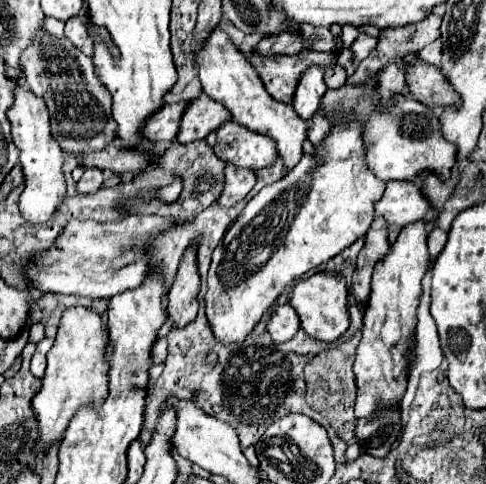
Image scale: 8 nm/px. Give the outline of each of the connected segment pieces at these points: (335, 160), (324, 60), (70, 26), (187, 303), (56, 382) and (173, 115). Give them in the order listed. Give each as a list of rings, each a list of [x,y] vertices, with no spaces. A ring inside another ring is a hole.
[[[340,118],[336,126],[332,126],[332,130],[324,136],[324,140],[314,148],[314,154],[304,152],[294,170],[290,170],[282,180],[262,188],[246,204],[214,250],[206,294],[206,316],[214,336],[224,344],[244,340],[288,284],[292,284],[310,268],[328,262],[354,240],[364,236],[374,220],[374,202],[382,198],[384,186],[386,182],[378,180],[366,164],[362,124]]]
[[[302,50],[296,56],[272,56],[272,58],[262,58],[256,52],[252,52],[248,58],[248,62],[260,74],[268,94],[278,102],[286,104],[292,102],[294,88],[298,86],[298,80],[302,78],[302,72],[306,72],[306,68],[310,66],[330,68],[334,66],[334,60],[336,60],[334,54],[314,50]]]
[[[76,16],[76,18],[70,18],[66,20],[66,28],[64,28],[64,34],[66,38],[76,46],[76,48],[84,48],[86,40],[88,40],[88,32],[86,32],[86,26],[82,24],[82,20]]]
[[[192,240],[188,250],[184,252],[174,284],[168,292],[168,316],[172,326],[184,328],[190,320],[196,318],[198,312],[198,292],[200,292],[200,276],[196,264],[198,240]]]
[[[72,306],[64,310],[58,324],[54,346],[48,352],[48,368],[42,378],[42,388],[32,400],[36,420],[40,426],[40,442],[36,444],[34,452],[38,452],[44,444],[62,440],[68,422],[80,406],[90,402],[98,406],[104,402],[108,394],[106,372],[110,368],[106,360],[106,346],[108,330],[98,312],[84,306]]]
[[[180,100],[176,104],[166,104],[160,112],[156,112],[144,128],[144,134],[152,142],[170,142],[178,134],[178,124],[182,118],[182,112],[186,110],[186,100]]]

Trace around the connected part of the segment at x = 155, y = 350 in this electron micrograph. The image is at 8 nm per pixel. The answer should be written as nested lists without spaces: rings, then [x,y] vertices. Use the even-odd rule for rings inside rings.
[[[158,336],[156,344],[152,346],[152,362],[154,364],[160,364],[166,360],[166,338],[164,336]]]

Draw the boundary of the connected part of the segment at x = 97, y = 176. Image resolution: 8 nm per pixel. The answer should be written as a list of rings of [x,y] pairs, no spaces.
[[[86,168],[84,176],[80,178],[80,182],[76,184],[76,190],[80,194],[94,194],[102,188],[102,170],[96,168]]]

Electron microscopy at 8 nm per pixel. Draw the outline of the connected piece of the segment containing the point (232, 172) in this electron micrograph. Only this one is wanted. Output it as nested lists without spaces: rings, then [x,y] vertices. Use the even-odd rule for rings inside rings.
[[[234,164],[226,166],[226,188],[220,196],[220,204],[230,208],[234,204],[238,204],[240,200],[246,198],[246,194],[254,188],[256,184],[256,174],[248,168],[238,168]]]

